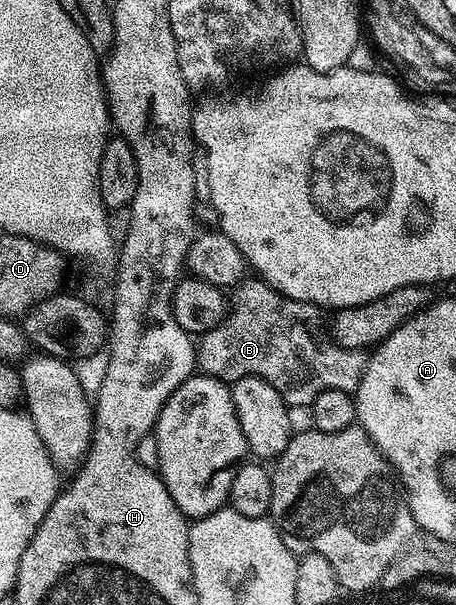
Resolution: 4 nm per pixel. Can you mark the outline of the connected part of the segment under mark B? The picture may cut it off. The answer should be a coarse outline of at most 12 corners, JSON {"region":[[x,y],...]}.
{"region":[[243,278],[196,343],[205,374],[291,409],[358,390],[362,351],[314,303]]}

